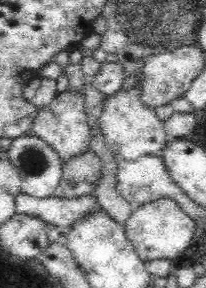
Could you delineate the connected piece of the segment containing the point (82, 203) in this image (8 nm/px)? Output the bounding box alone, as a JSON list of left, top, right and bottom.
[16,192,100,229]

